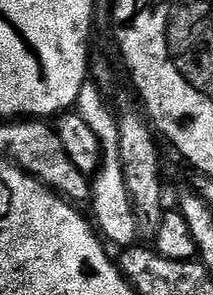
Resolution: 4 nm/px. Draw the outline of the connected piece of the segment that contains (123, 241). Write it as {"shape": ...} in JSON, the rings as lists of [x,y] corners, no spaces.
{"shape":[[[86,83],[79,91],[79,99],[75,106],[76,113],[85,120],[87,127],[91,127],[91,131],[95,131],[101,144],[101,167],[91,181],[91,206],[93,205],[91,217],[100,236],[110,246],[132,247],[138,244],[139,234],[131,195],[127,191],[127,179],[123,175],[123,163],[119,155],[119,127],[117,126],[119,117],[116,112],[113,114],[109,110],[105,97],[106,94],[99,86]]]}

